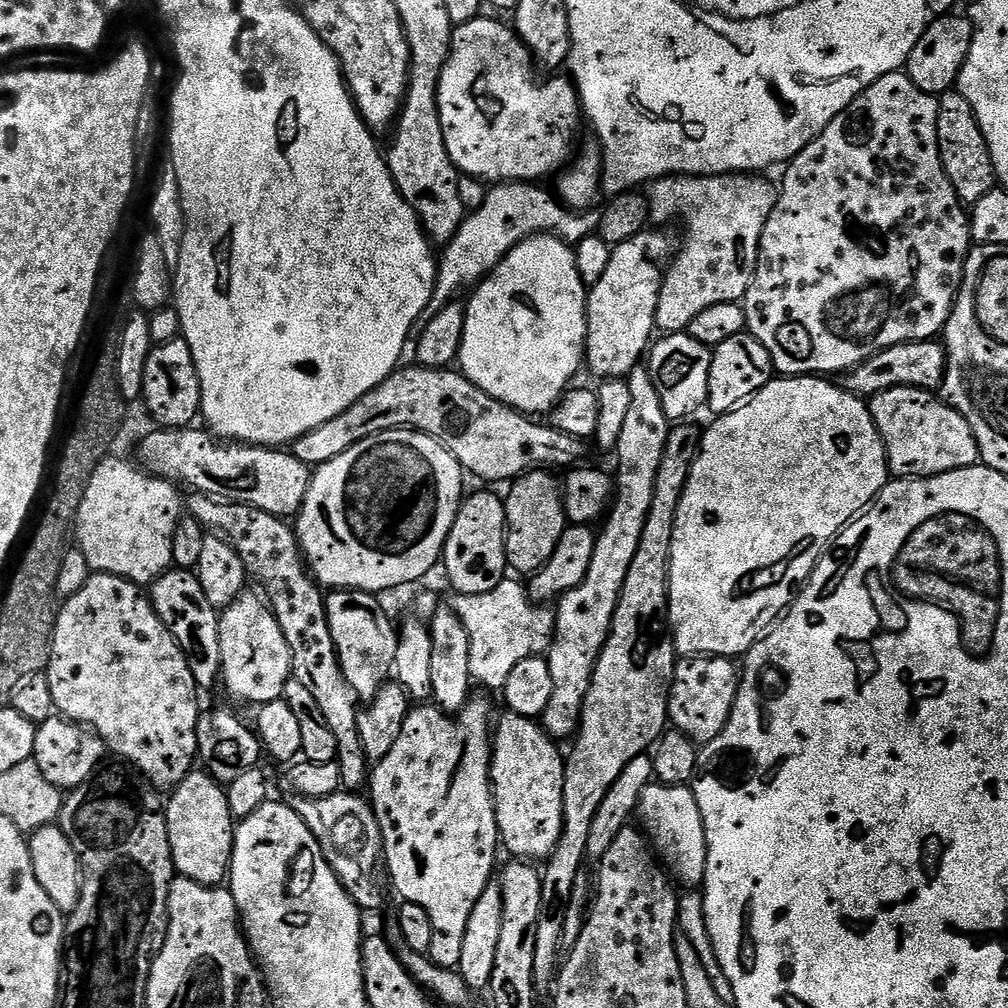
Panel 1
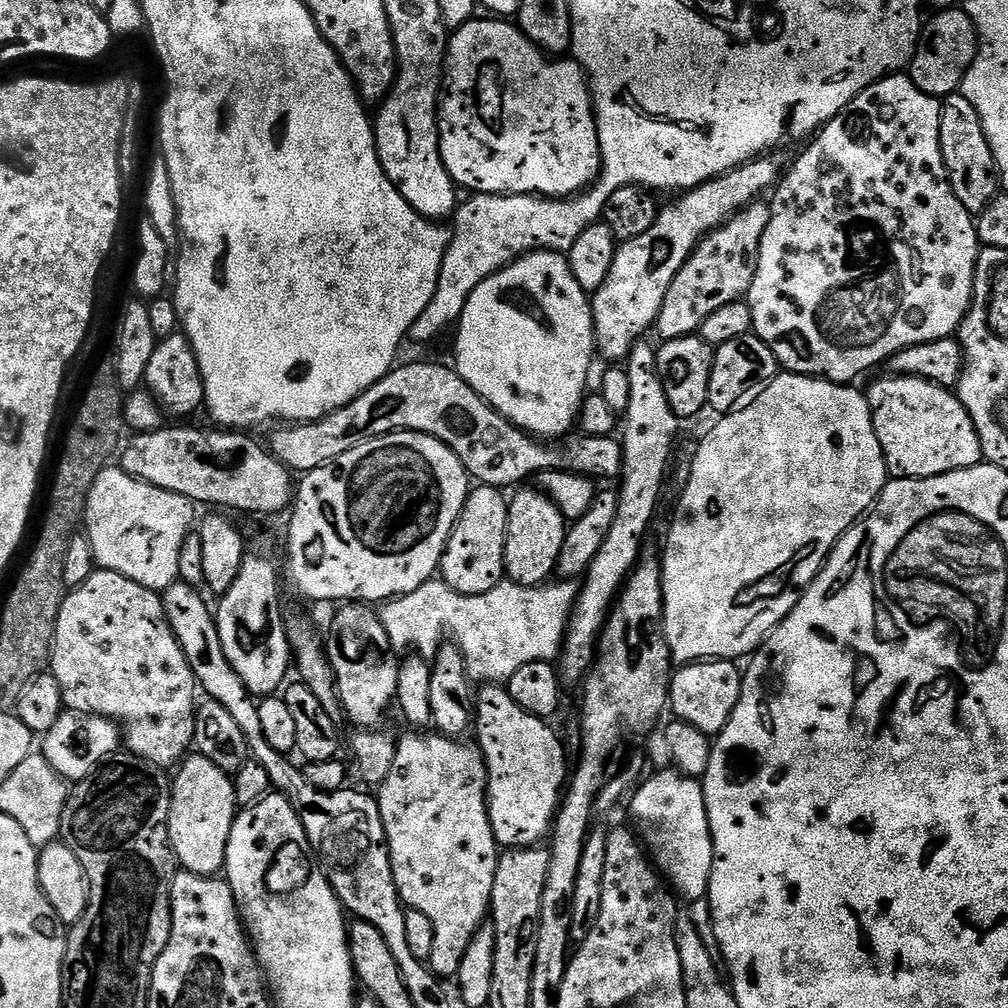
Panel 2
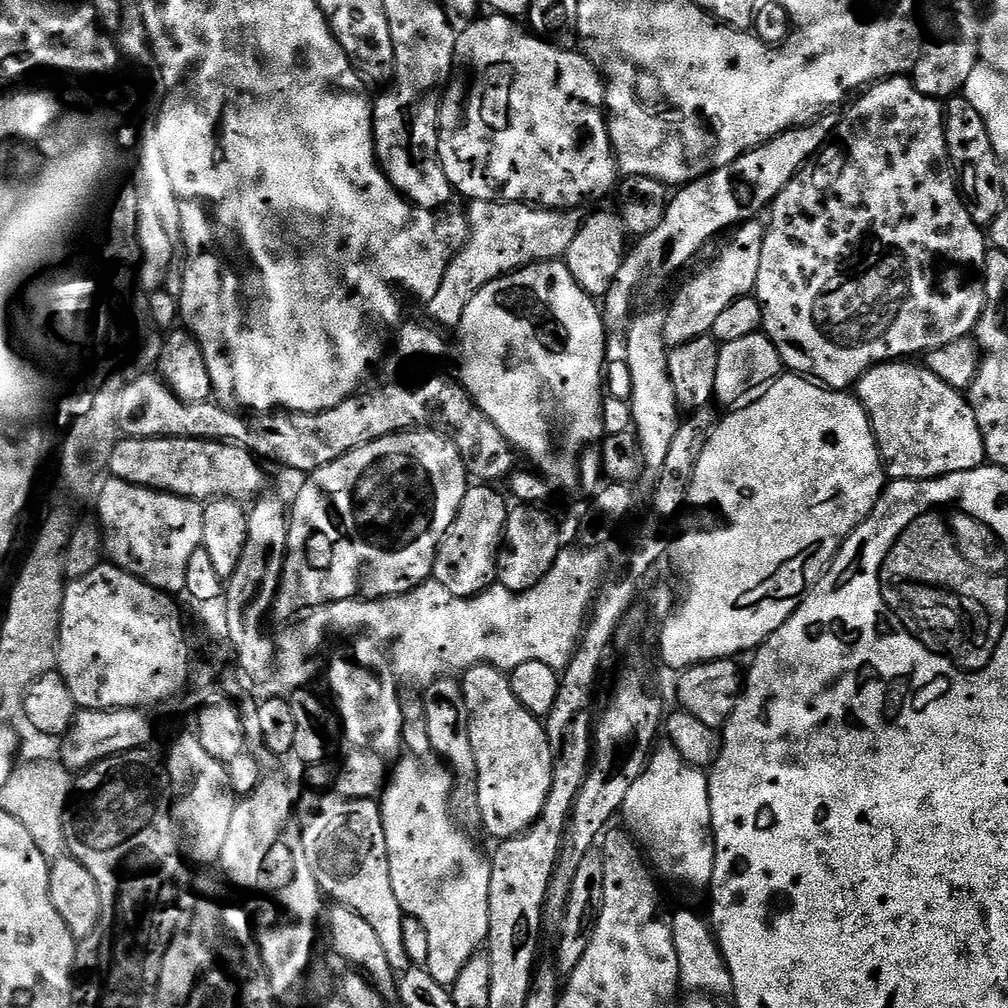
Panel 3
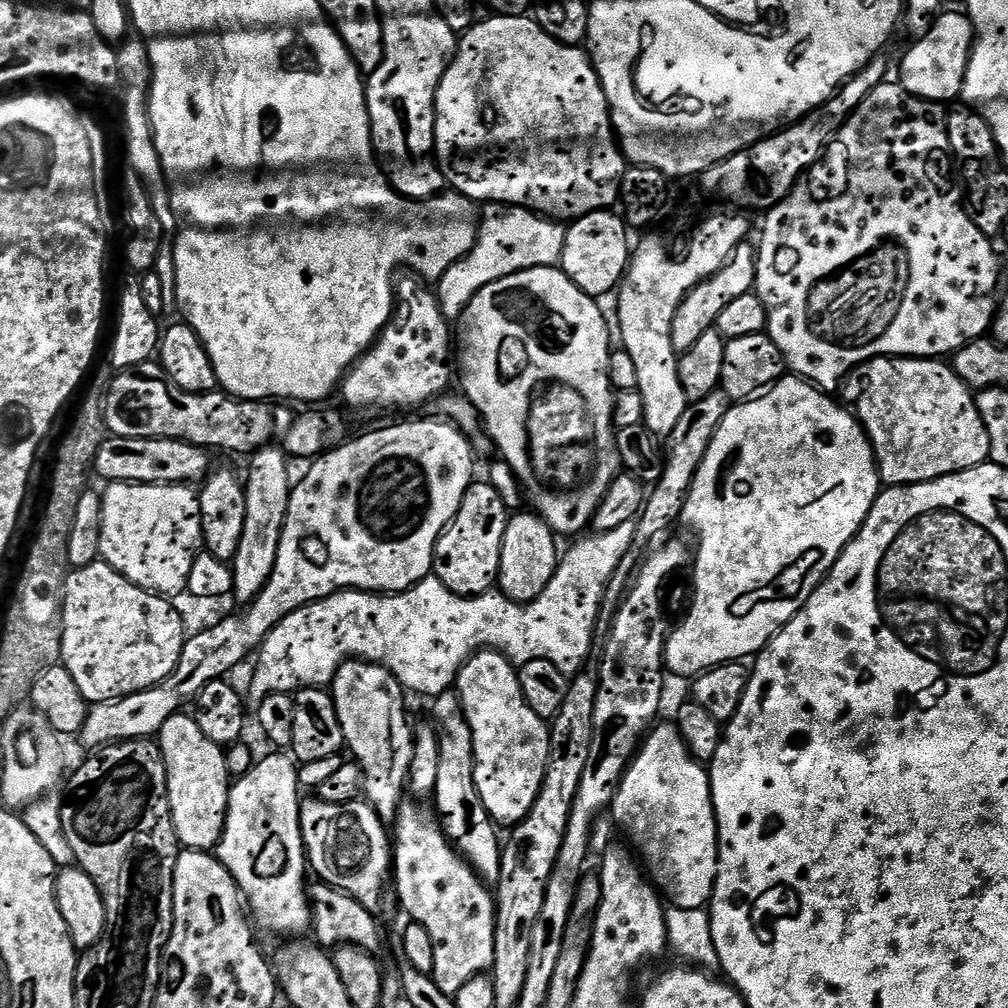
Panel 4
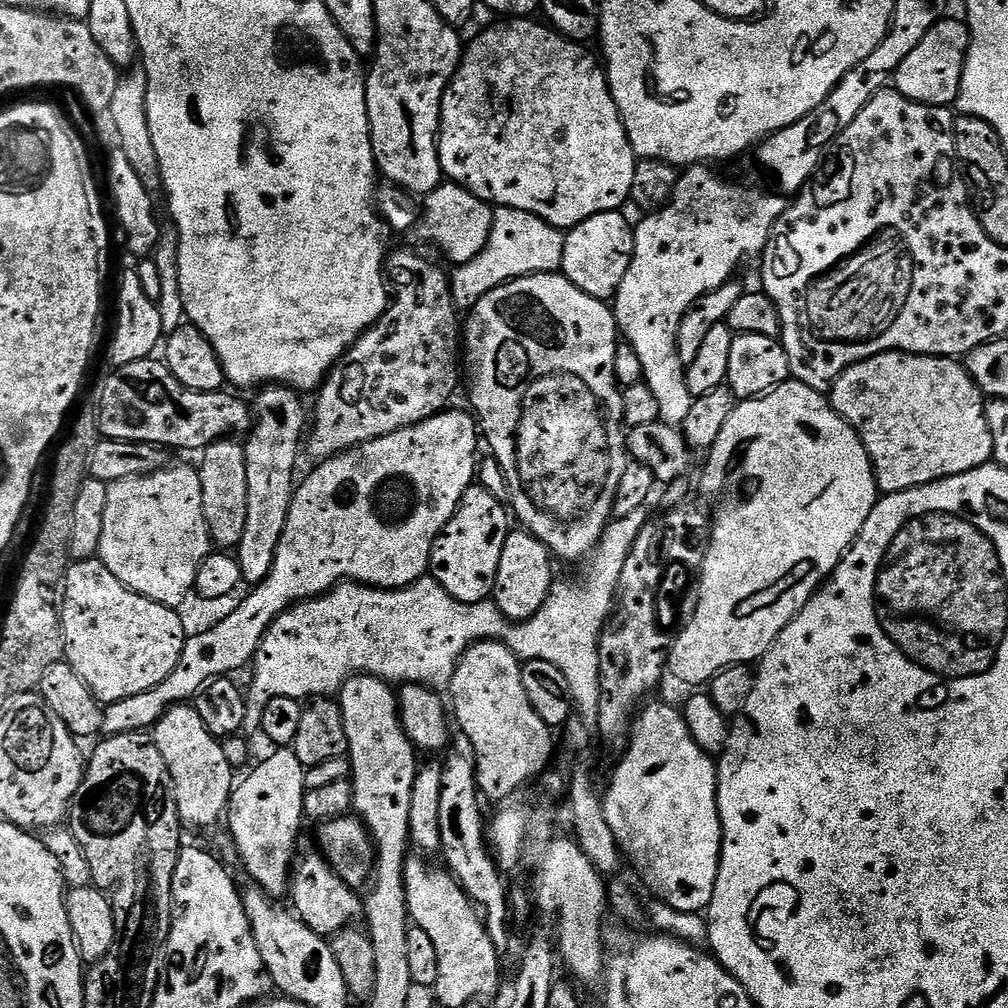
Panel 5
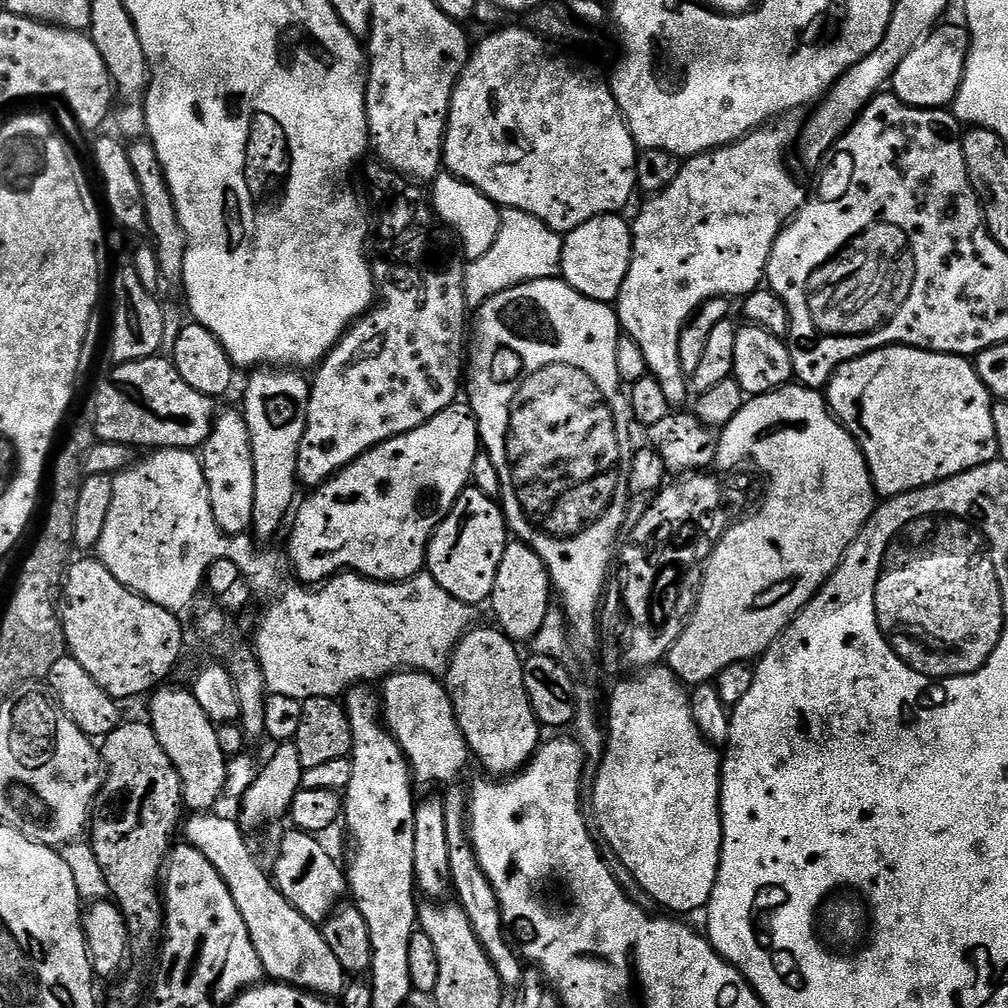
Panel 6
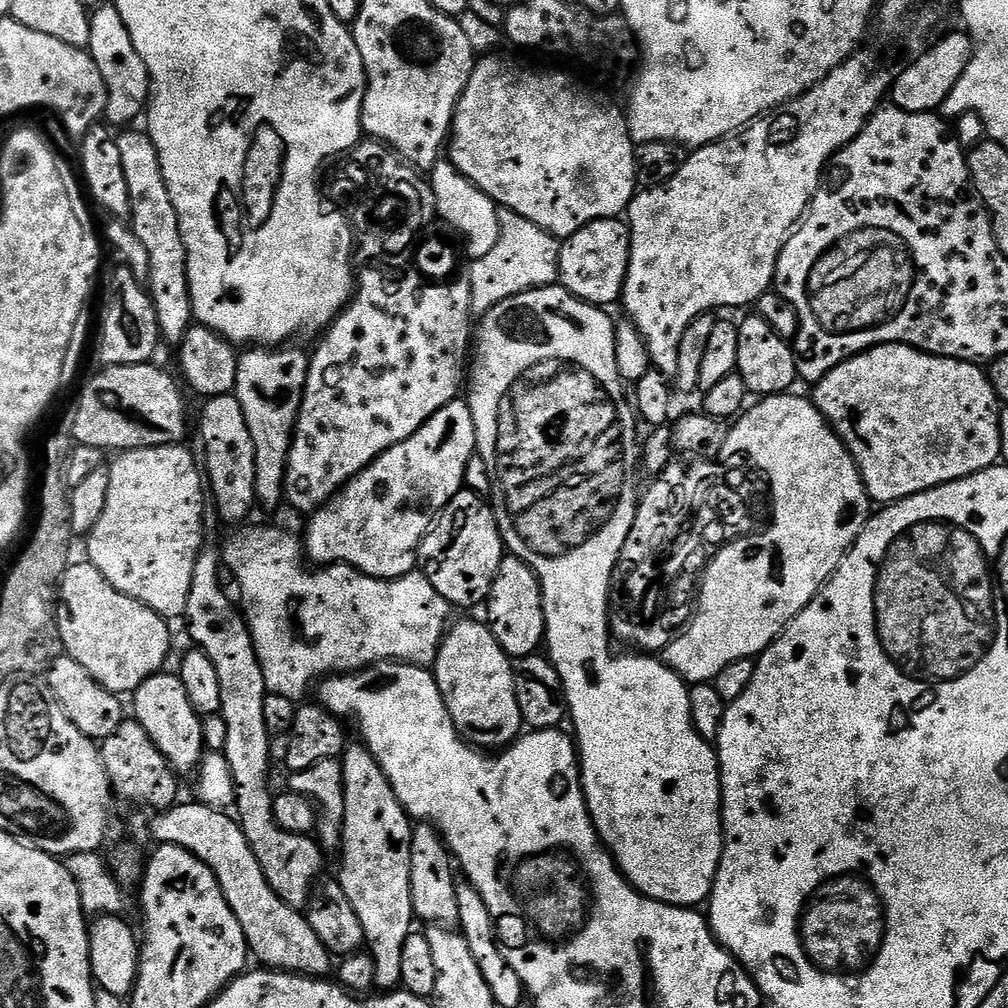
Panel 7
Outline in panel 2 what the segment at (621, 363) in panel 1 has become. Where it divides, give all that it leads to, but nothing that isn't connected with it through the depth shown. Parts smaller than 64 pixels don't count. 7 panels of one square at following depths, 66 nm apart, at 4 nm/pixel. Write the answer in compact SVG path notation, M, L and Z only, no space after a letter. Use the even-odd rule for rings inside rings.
M784 150L769 151L697 188L687 189L677 195L680 197L669 208L659 209L654 226L646 234L638 234L638 238L625 240L617 247L606 282L590 296L596 351L601 357L604 355L608 362L627 361L632 347L641 343L640 335L655 325L670 282L674 282L678 270L692 257L696 245L743 208L757 203L763 192L775 189L790 164L790 156L780 151Z

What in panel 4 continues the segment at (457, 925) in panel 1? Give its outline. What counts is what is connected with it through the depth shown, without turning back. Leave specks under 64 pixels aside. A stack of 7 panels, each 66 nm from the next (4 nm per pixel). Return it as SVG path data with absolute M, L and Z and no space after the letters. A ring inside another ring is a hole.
M411 802L400 805L394 821L394 892L411 919L430 934L434 942L434 966L430 973L442 994L456 997L458 990L475 976L483 976L494 962L494 934L496 933L496 901L489 885L477 876L464 857L449 844L440 829L439 819L431 811L420 812Z

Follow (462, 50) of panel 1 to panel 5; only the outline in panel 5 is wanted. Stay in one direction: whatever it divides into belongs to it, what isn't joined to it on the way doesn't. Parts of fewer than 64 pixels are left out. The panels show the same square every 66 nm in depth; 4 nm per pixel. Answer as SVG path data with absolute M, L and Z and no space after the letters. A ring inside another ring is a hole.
M512 18L507 22L508 24L503 24L503 22L497 23L491 28L483 29L479 33L481 35L473 42L472 45L467 45L466 51L463 53L460 66L456 70L455 76L452 78L451 84L444 92L444 97L442 98L442 106L440 107L440 171L451 183L460 184L464 188L469 188L472 193L476 196L481 196L483 200L491 202L493 205L499 206L501 208L513 208L514 210L526 210L530 214L534 214L538 218L545 220L547 224L553 224L555 228L561 230L567 230L569 228L576 228L582 222L586 222L586 218L594 218L594 214L602 214L603 212L619 212L627 205L632 198L632 187L634 186L634 170L636 169L636 161L638 159L636 151L630 146L630 138L626 134L626 126L622 122L620 117L620 111L618 106L614 102L612 97L612 91L608 88L608 77L601 65L587 52L585 45L583 43L577 42L575 40L568 40L566 37L561 36L559 32L553 30L547 23L539 22L540 24L535 24L535 19L532 18Z

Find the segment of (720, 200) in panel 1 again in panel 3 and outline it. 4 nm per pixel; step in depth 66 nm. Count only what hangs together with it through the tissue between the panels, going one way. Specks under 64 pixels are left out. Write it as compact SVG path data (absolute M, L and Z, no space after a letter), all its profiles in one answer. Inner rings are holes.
M760 218L748 220L746 223L739 225L727 237L729 240L721 246L720 256L714 257L705 268L698 269L673 294L672 305L666 308L666 315L664 317L664 341L668 343L669 349L682 346L699 336L709 335L714 326L714 321L718 319L718 314L722 314L722 310L726 310L726 306L730 306L730 302L734 302L743 296L751 296L755 293L756 283L758 282L758 266L762 266L762 242L764 241L765 227L765 221Z

